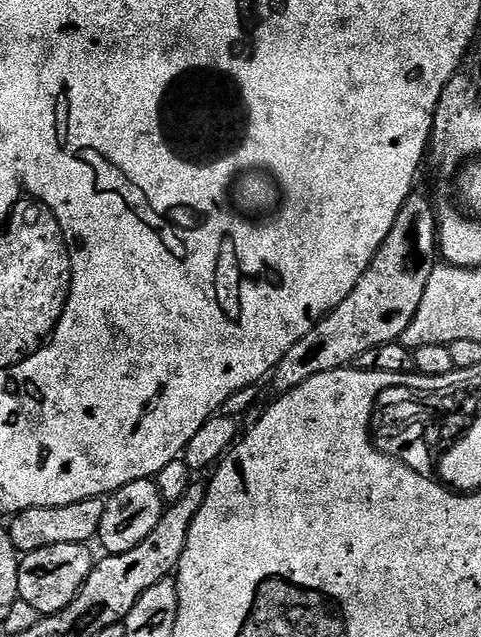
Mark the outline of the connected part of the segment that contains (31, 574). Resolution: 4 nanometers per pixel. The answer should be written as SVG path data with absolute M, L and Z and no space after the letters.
M85 544L68 546L44 546L44 550L25 553L18 566L18 594L28 606L40 614L49 614L64 610L76 598L84 586L88 574L92 574L96 556Z

